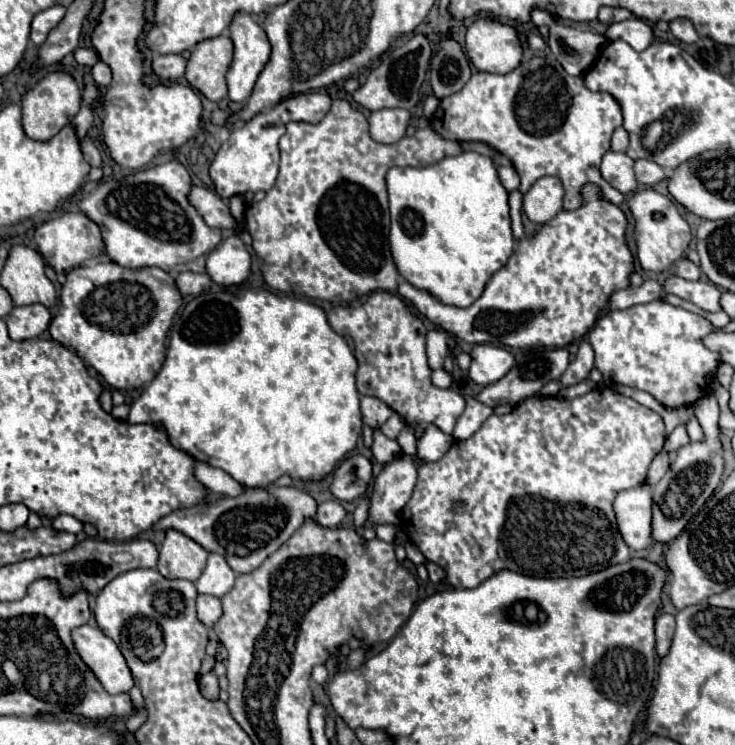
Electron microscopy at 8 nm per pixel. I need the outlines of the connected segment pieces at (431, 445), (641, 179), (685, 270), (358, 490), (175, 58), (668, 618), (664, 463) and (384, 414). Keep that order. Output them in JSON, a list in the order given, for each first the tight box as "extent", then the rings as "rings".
[{"extent":[418,429,454,461],"rings":[[[426,429],[424,437],[418,439],[418,459],[420,461],[438,461],[454,443],[452,435],[444,435],[440,429]]]},{"extent":[634,159,664,185],"rings":[[[638,159],[634,165],[634,171],[636,171],[638,183],[642,183],[642,185],[654,185],[664,179],[662,167],[650,159]]]},{"extent":[676,259,700,281],"rings":[[[680,259],[680,261],[678,261],[676,275],[680,275],[682,279],[688,279],[688,281],[698,281],[698,279],[700,279],[700,269],[698,269],[692,261]]]},{"extent":[330,455,372,501],"rings":[[[352,455],[344,459],[334,471],[330,491],[340,501],[352,501],[362,497],[372,481],[372,463],[364,455]]]},{"extent":[152,53,188,79],"rings":[[[168,53],[168,55],[158,55],[152,59],[152,69],[162,77],[162,79],[180,79],[186,71],[188,59],[180,53]]]},{"extent":[656,615,674,657],"rings":[[[660,615],[656,619],[656,653],[658,657],[666,657],[672,645],[672,637],[674,637],[674,617],[672,615]]]},{"extent":[646,453,670,485],"rings":[[[658,453],[658,457],[654,457],[654,461],[652,461],[652,465],[650,465],[650,469],[648,469],[648,477],[646,477],[646,483],[648,485],[656,485],[662,477],[664,477],[664,473],[666,473],[666,469],[668,469],[668,465],[670,465],[670,459],[668,459],[668,453]]]},{"extent":[360,395,394,429],"rings":[[[364,395],[360,401],[360,409],[362,409],[362,421],[374,429],[382,427],[386,423],[386,419],[394,413],[386,403],[378,401],[376,397],[368,397]]]}]

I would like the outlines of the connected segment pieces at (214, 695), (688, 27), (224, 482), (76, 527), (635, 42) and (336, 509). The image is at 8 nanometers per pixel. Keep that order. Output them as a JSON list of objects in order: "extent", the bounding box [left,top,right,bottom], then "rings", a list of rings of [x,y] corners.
[{"extent":[200,673,218,699],"rings":[[[212,673],[200,677],[200,689],[206,699],[218,699],[218,679]]]},{"extent":[670,19,698,43],"rings":[[[674,19],[670,21],[670,31],[676,39],[684,41],[684,43],[694,43],[698,41],[698,33],[694,29],[694,25],[688,19]]]},{"extent":[194,461,244,497],"rings":[[[196,461],[194,473],[202,485],[206,485],[210,491],[214,491],[218,495],[238,497],[244,493],[244,487],[238,481],[234,481],[228,473],[224,473],[222,469],[216,469],[216,467],[210,467],[202,461]]]},{"extent":[52,515,84,535],"rings":[[[58,515],[56,519],[52,519],[52,529],[78,535],[78,533],[82,533],[82,531],[84,531],[84,525],[82,525],[78,519],[70,517],[70,515]]]},{"extent":[604,17,654,51],"rings":[[[634,17],[634,19],[626,19],[626,21],[620,21],[620,23],[608,25],[604,37],[610,39],[610,41],[622,39],[634,51],[642,51],[642,49],[646,49],[652,43],[654,33],[652,33],[652,27],[648,23],[644,23],[642,19]]]},{"extent":[316,501,346,527],"rings":[[[324,501],[318,505],[318,513],[316,513],[316,521],[322,527],[336,527],[340,525],[340,521],[344,519],[346,511],[338,501]]]}]

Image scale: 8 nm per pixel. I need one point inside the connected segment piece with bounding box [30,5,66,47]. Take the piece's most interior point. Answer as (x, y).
(45, 21)

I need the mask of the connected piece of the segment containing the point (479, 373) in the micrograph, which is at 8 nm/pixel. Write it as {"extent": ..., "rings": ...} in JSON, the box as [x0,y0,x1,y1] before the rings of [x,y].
{"extent":[470,343,514,385],"rings":[[[492,343],[476,345],[470,355],[470,379],[478,385],[490,385],[502,379],[514,365],[514,355],[509,349]]]}

